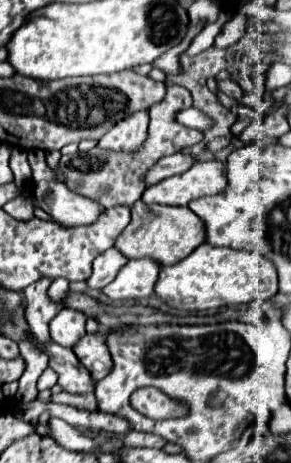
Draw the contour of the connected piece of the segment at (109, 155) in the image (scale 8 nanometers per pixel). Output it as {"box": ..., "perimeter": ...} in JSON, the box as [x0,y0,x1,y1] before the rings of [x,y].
{"box":[61,84,203,208],"perimeter":[[[167,84],[165,98],[151,106],[149,134],[147,134],[147,140],[141,144],[141,148],[135,150],[133,154],[121,154],[121,152],[113,152],[113,150],[93,148],[89,152],[77,152],[73,156],[63,156],[61,158],[61,170],[65,174],[67,188],[81,194],[81,196],[97,200],[105,208],[133,206],[145,190],[145,186],[141,184],[141,172],[143,170],[151,168],[159,158],[183,152],[185,148],[199,144],[203,140],[203,132],[187,128],[187,126],[179,124],[175,118],[177,112],[181,112],[183,108],[189,108],[189,106],[193,106],[191,92],[183,86]]]}

